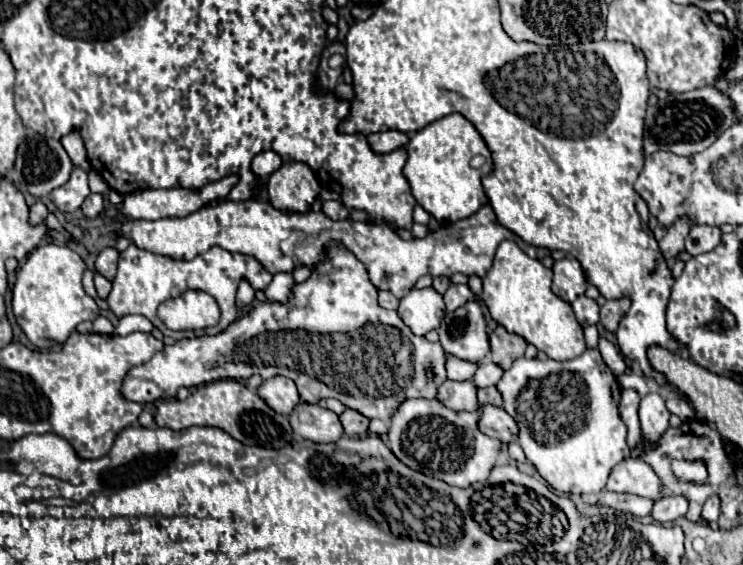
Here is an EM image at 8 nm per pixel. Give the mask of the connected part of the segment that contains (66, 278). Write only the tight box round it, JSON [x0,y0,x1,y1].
[12,244,100,348]

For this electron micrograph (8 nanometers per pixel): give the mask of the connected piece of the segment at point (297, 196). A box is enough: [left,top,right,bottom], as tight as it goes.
[266,162,320,212]

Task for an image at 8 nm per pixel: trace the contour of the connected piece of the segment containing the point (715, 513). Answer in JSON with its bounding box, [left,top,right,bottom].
[702,496,720,526]

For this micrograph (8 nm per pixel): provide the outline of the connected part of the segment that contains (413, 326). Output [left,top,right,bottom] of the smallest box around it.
[398,286,444,336]

